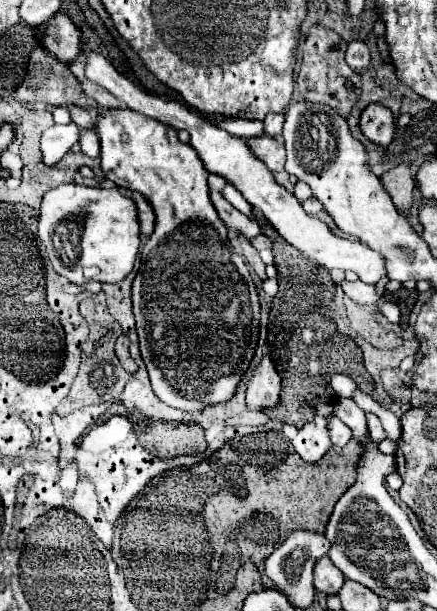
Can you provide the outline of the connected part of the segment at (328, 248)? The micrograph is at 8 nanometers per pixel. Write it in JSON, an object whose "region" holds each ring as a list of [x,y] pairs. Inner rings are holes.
{"region":[[[86,53],[86,77],[102,87],[106,87],[116,99],[124,101],[128,105],[128,109],[138,111],[150,119],[156,119],[176,131],[184,129],[190,133],[190,145],[196,149],[198,157],[204,161],[204,167],[210,173],[218,173],[224,175],[244,197],[252,207],[258,207],[262,211],[262,215],[272,223],[272,227],[290,243],[294,245],[300,253],[304,253],[306,257],[314,259],[320,265],[334,265],[328,269],[340,269],[340,271],[356,271],[358,277],[364,283],[378,283],[380,277],[386,275],[386,267],[384,267],[384,259],[368,249],[366,245],[362,245],[360,241],[352,241],[346,237],[338,237],[334,235],[326,223],[322,223],[316,217],[310,217],[300,201],[288,193],[282,185],[278,185],[274,181],[274,177],[268,173],[266,165],[262,165],[262,161],[248,149],[246,141],[242,137],[234,137],[230,133],[226,133],[224,129],[218,129],[214,125],[210,125],[208,121],[204,121],[196,111],[188,109],[184,103],[178,101],[164,101],[156,95],[150,95],[142,89],[138,89],[132,81],[128,81],[124,75],[120,75],[114,65],[102,55],[102,53]]]}

